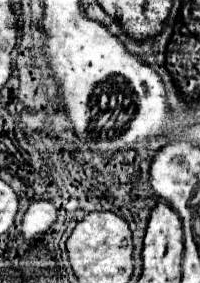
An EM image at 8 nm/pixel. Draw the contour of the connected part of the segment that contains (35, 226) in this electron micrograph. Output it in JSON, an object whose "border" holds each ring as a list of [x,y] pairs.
{"border":[[[45,199],[31,201],[23,217],[23,229],[21,229],[23,237],[35,239],[39,233],[45,233],[55,221],[57,221],[57,209],[51,201]]]}

